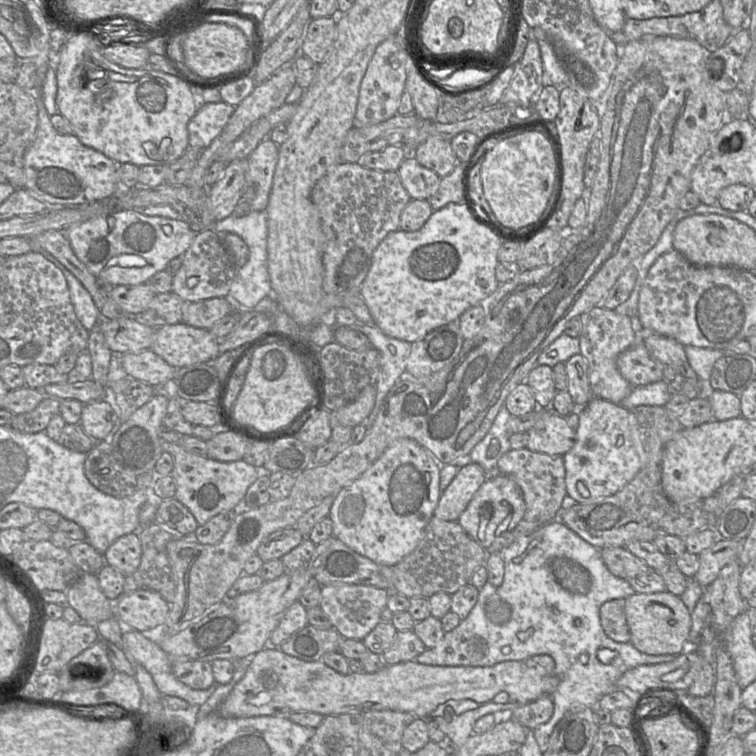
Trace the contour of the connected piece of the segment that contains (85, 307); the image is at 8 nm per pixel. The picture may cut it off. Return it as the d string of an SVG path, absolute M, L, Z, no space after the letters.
M46 251L40 253L62 271L69 287L70 298L75 314L81 324L90 332L99 319L99 311L90 293L54 256Z

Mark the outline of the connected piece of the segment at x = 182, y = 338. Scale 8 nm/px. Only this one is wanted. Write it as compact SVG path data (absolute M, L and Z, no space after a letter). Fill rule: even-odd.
M185 323L156 328L151 350L174 368L211 362L219 356L219 340L209 329Z

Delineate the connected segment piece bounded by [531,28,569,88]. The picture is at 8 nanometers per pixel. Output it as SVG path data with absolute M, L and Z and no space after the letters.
M531 28L531 37L537 40L543 62L542 87L554 85L557 88L569 86L568 75L561 66L545 32L541 28Z

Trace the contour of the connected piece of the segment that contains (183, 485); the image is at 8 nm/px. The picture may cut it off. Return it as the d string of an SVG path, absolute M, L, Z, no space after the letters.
M163 439L162 449L170 453L174 459L171 475L176 483L175 498L190 510L198 526L204 525L215 515L236 507L245 497L250 485L258 478L256 467L243 460L217 461L208 456L188 452L179 444Z

